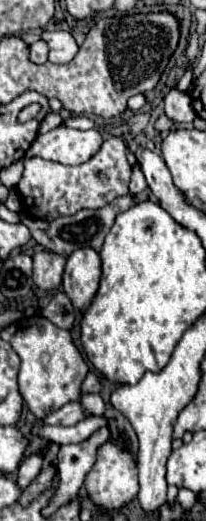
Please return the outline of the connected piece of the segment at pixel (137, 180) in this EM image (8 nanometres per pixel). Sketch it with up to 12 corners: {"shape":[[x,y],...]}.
{"shape":[[135,165],[129,191],[139,195],[147,189],[141,169]]}

